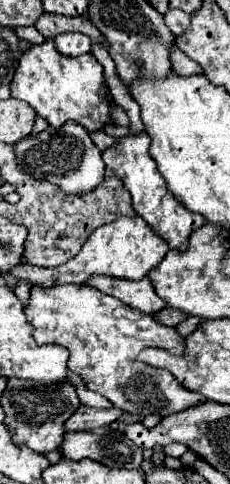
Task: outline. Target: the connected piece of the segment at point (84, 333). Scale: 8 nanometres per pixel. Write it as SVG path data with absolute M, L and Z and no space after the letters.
M75 284L51 288L31 286L27 322L33 326L33 336L39 344L65 346L71 352L69 370L79 374L89 390L99 392L119 410L139 416L169 416L203 400L199 394L185 390L173 374L161 374L161 370L137 362L137 354L149 346L181 354L183 336L179 336L175 328L157 324L149 314L141 314L139 310L125 306L125 302L101 294L97 288Z

